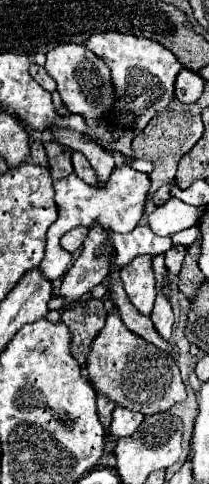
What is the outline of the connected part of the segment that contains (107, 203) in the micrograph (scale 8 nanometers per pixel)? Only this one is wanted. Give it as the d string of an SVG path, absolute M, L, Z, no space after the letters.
M125 160L120 166L114 168L110 182L98 190L96 186L88 186L86 182L82 182L76 174L70 174L68 178L56 180L54 182L54 190L56 190L56 206L58 206L58 218L56 222L48 228L46 234L46 256L40 262L40 270L48 280L60 280L64 276L64 272L70 266L72 256L62 250L60 246L60 238L64 232L76 228L76 226L102 226L104 230L112 230L112 232L132 232L138 224L138 220L142 218L144 212L144 204L148 198L148 190L150 190L150 178L142 172L136 172L130 168L132 160Z

